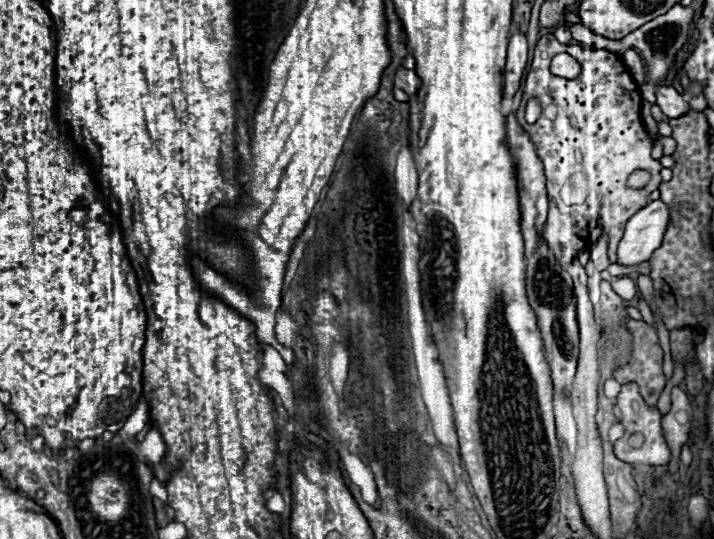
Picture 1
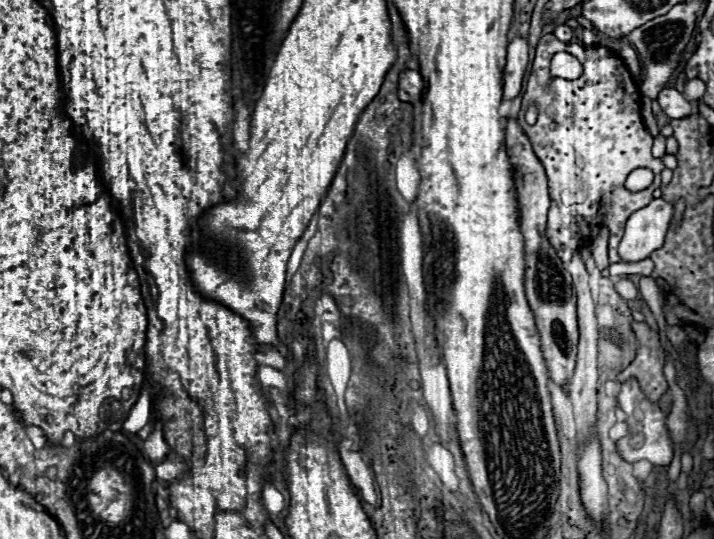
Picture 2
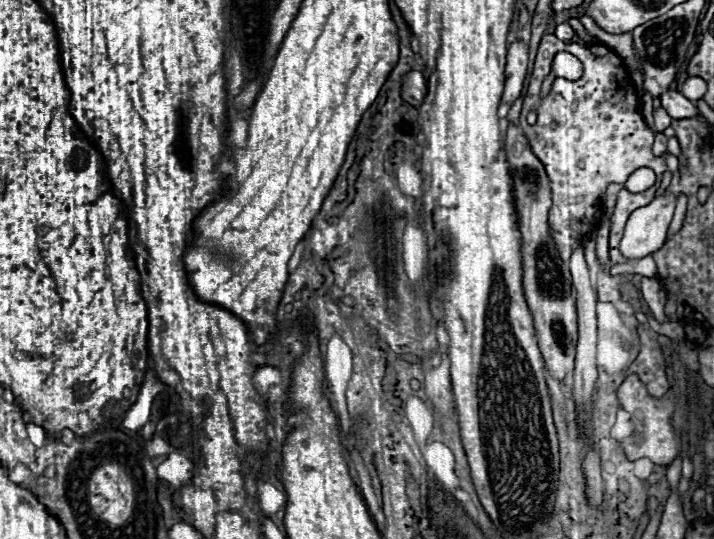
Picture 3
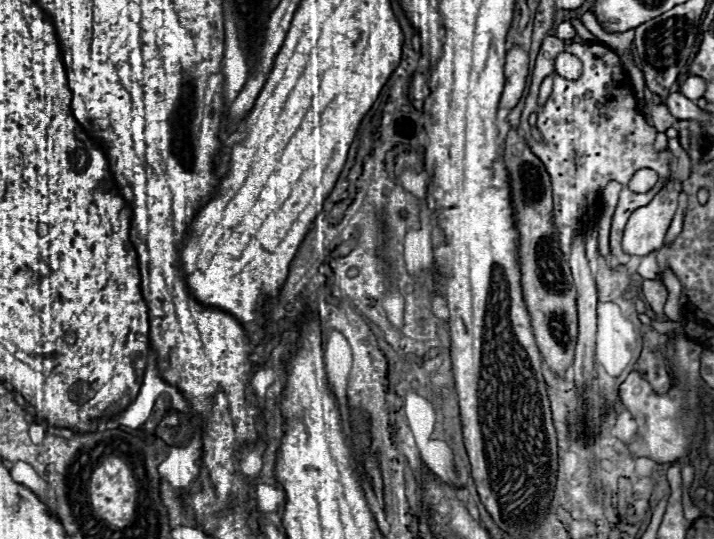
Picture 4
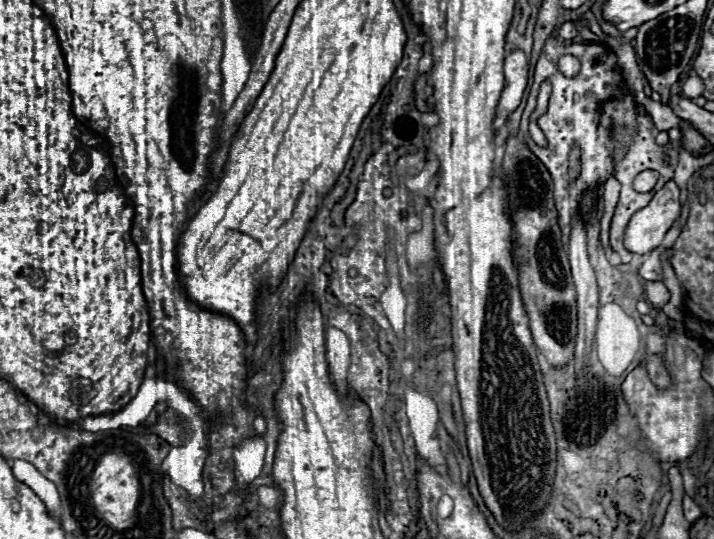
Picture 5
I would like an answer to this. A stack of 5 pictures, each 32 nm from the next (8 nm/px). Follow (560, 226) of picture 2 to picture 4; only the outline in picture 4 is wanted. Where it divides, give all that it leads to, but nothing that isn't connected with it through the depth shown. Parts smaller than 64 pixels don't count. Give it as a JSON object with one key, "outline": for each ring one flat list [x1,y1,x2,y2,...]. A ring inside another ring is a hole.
{"outline":[[546,36,544,42,542,42,542,48,540,48,540,54,538,54,538,60,536,60,536,66,534,66,534,74,532,74,532,86,530,86,530,92,526,96,526,106,524,106,524,112,522,112,522,122,520,122,520,134,524,136,524,140,528,142,528,146,532,148,532,152,544,162,550,178,552,178,552,190,554,190,554,218,556,218,556,228,560,230,560,248,564,250,564,256,570,254,570,244,572,244,572,234,580,228,580,230,586,230,590,228,590,220,592,220,592,214,594,214,594,204,596,204,596,198,598,194,602,192,602,188,610,182,610,180,616,180,620,182,624,188,620,192,620,202,616,206,616,212,612,216,612,230,610,230,610,250,612,254,620,260,620,264,626,264,630,260,630,254,626,254,622,250,622,232,624,232,624,226,630,218,630,214,642,206,646,206,654,194,662,188,662,184,672,176,670,172,670,160,674,158,674,154,670,150,654,150,654,138,656,138,656,128,648,124,646,116,638,114,636,110,638,102,634,98,634,92,626,80,626,74,624,74,624,68,620,64,620,58,614,50,602,46,602,44,564,44,560,38,556,36],[562,52,570,52,574,56,580,58,582,62,582,74,580,74,580,82,566,82,566,78,558,76,556,70,554,70,554,62,556,62,556,56,562,54],[546,76,552,76,554,78,554,88,552,88,552,94,544,106,544,110,538,114,538,130,542,132,542,138,544,138,544,146,540,142,536,142,530,134,530,126,528,126,528,116,532,112,536,112,538,108,538,88,542,84,542,80],[642,168,652,168,658,172,658,182,656,186,646,192,646,194,636,194,628,188,628,182,632,180,632,176,642,170]]}

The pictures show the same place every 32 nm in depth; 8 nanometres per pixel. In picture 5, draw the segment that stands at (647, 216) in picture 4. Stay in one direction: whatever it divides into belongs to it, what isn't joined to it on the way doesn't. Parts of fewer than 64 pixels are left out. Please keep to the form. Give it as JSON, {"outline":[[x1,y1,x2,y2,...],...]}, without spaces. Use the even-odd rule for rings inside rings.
{"outline":[[670,180,658,190,652,202,636,212,626,228,624,244,634,254,648,254,658,248,664,234,672,228,676,218,680,216,680,190]]}

